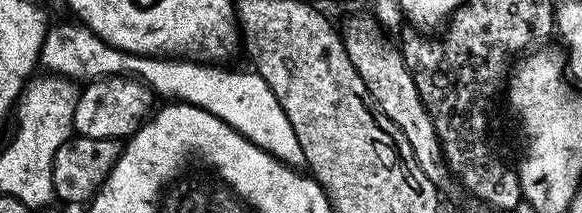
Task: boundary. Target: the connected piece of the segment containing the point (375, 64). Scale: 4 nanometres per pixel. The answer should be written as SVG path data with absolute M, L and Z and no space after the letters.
M353 16L343 27L343 39L345 49L351 58L351 66L359 70L359 78L363 78L363 86L375 98L379 110L403 130L403 138L407 138L407 143L411 146L411 154L415 154L415 162L419 162L419 170L431 178L431 182L437 188L438 193L453 196L459 192L455 177L449 171L444 156L441 154L441 139L435 130L435 124L431 114L424 105L416 90L415 78L409 72L408 66L401 56L400 47L396 43L385 40L381 33L381 28L377 25L377 20L373 16Z

